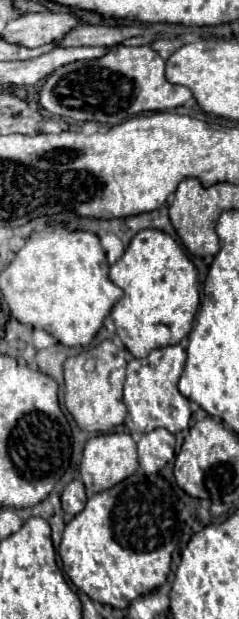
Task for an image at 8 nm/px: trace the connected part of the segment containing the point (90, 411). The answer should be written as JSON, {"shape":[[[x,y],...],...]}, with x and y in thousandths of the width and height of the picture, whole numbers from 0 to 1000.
{"shape":[[[435,549],[402,562],[343,569],[335,575],[285,578],[268,588],[276,614],[276,659],[343,695],[444,701],[469,691],[502,688],[527,675],[527,656],[510,646],[510,620],[527,611],[527,582],[519,562],[477,559],[477,553]]]}

